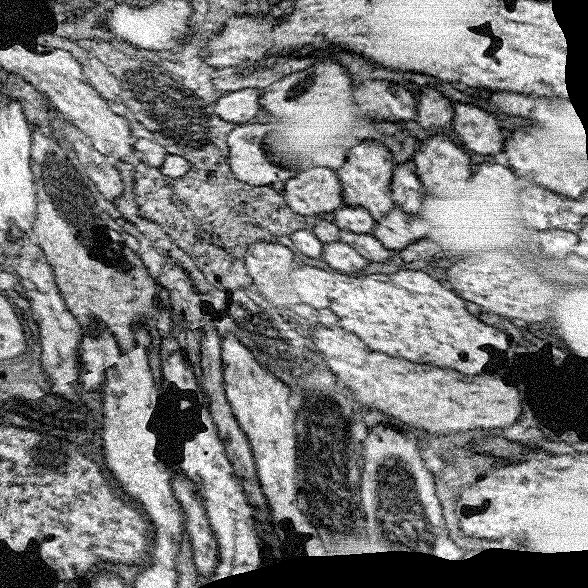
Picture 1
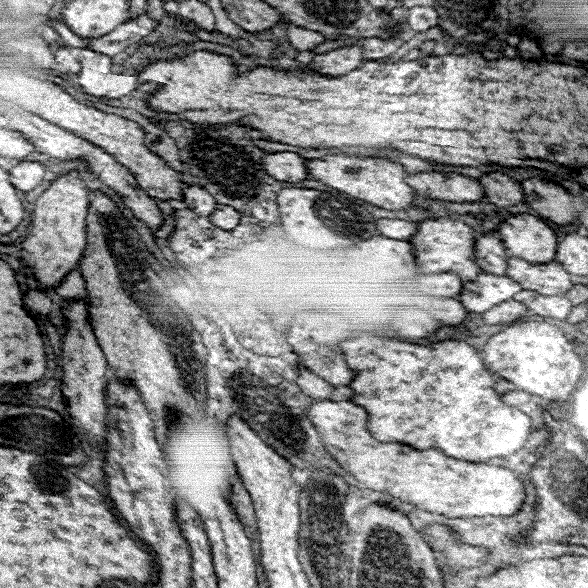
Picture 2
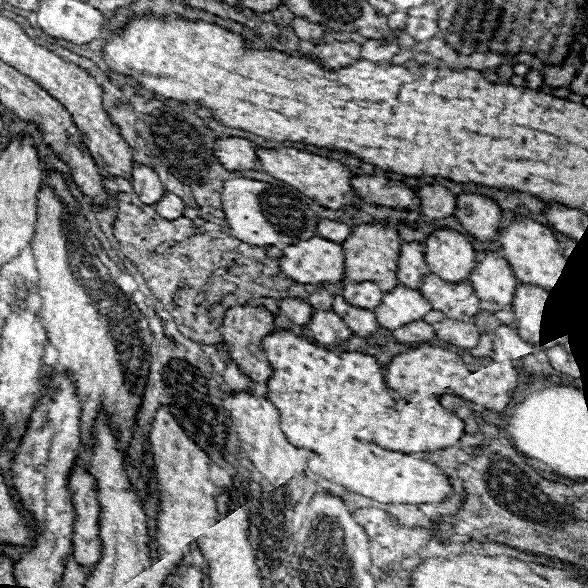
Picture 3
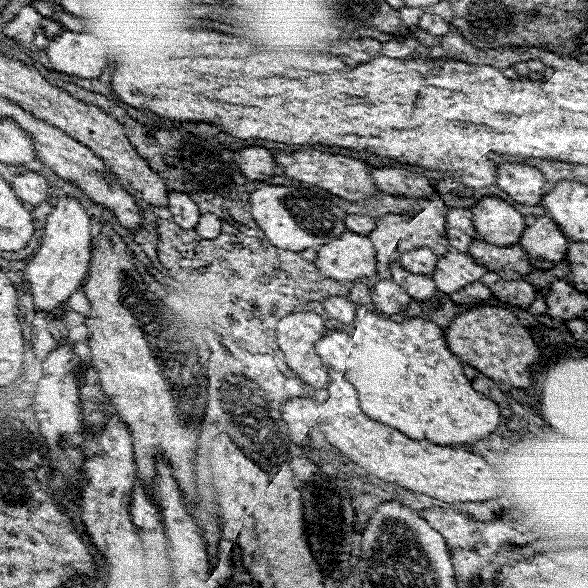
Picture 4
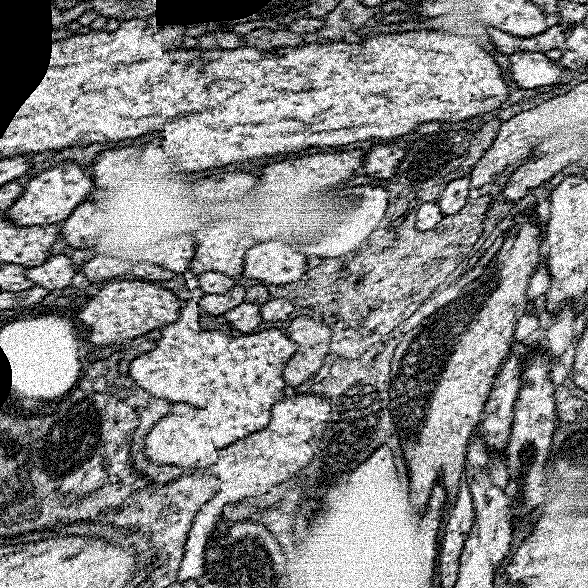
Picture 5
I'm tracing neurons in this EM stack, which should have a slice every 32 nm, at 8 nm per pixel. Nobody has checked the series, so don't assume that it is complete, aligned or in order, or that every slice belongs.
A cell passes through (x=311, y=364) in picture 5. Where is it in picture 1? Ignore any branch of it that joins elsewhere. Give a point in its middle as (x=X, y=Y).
(x=269, y=266)

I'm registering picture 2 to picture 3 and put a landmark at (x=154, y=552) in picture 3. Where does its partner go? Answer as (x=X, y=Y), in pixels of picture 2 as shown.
(x=257, y=574)

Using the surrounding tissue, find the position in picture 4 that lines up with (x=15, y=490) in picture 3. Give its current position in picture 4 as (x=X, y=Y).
(x=85, y=524)

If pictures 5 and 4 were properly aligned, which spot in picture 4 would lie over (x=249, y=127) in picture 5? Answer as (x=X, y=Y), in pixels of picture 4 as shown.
(x=376, y=127)

